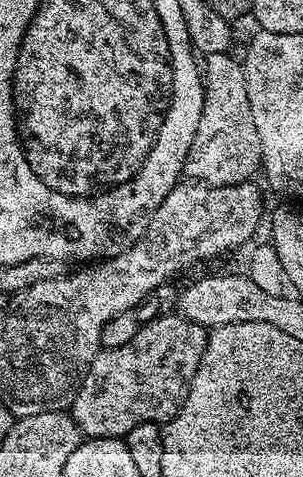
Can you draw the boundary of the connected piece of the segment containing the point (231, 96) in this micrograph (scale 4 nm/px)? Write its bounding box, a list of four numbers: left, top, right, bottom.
[183,53,263,186]

